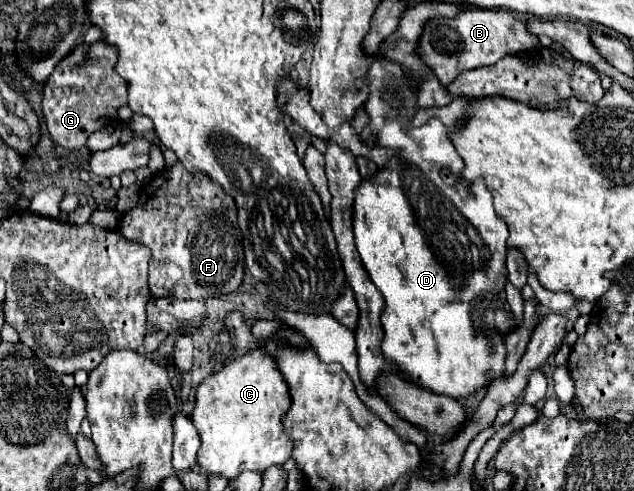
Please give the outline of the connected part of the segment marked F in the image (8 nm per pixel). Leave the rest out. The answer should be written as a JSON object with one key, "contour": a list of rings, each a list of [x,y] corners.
{"contour":[[[179,161],[143,185],[139,203],[123,213],[119,233],[151,249],[149,289],[155,297],[209,299],[241,285],[245,255],[235,201],[209,175],[183,171]]]}

